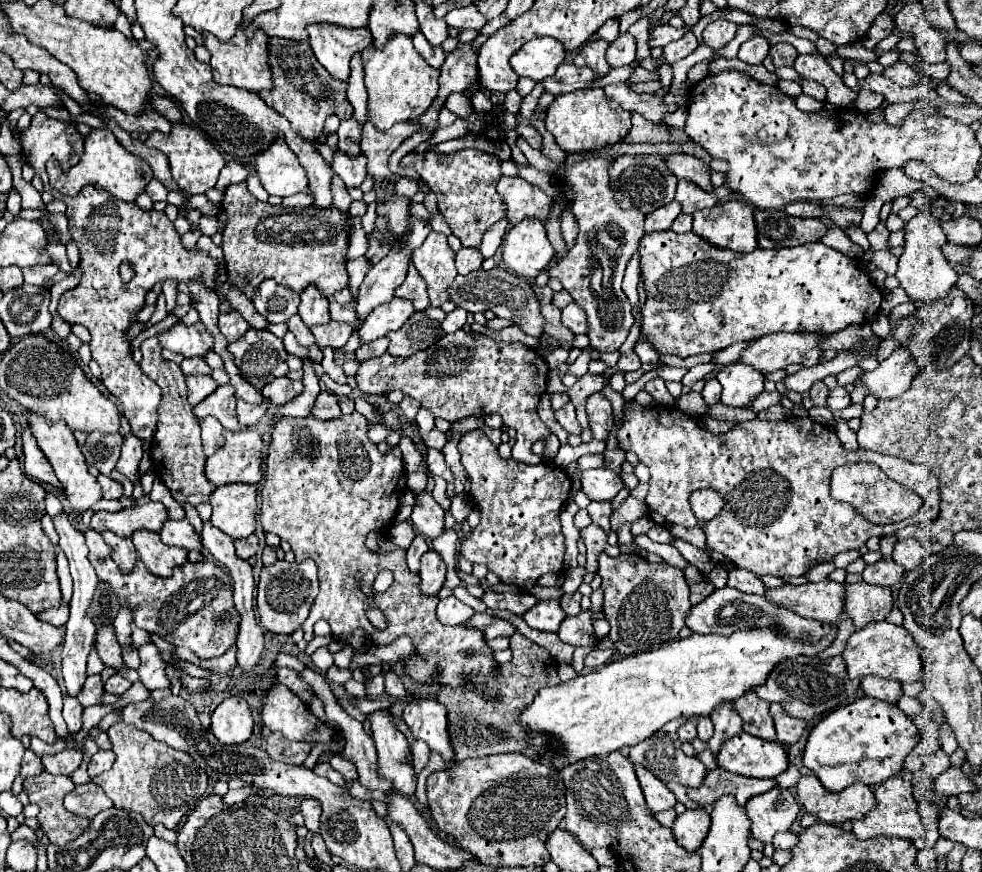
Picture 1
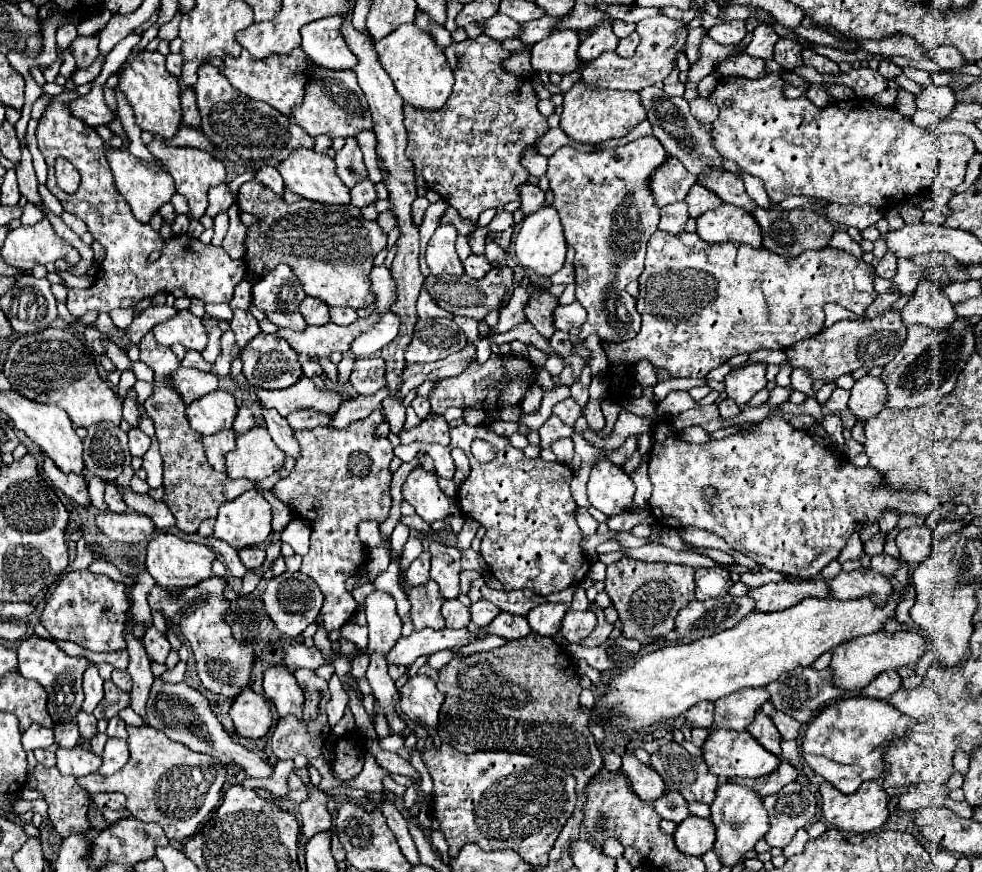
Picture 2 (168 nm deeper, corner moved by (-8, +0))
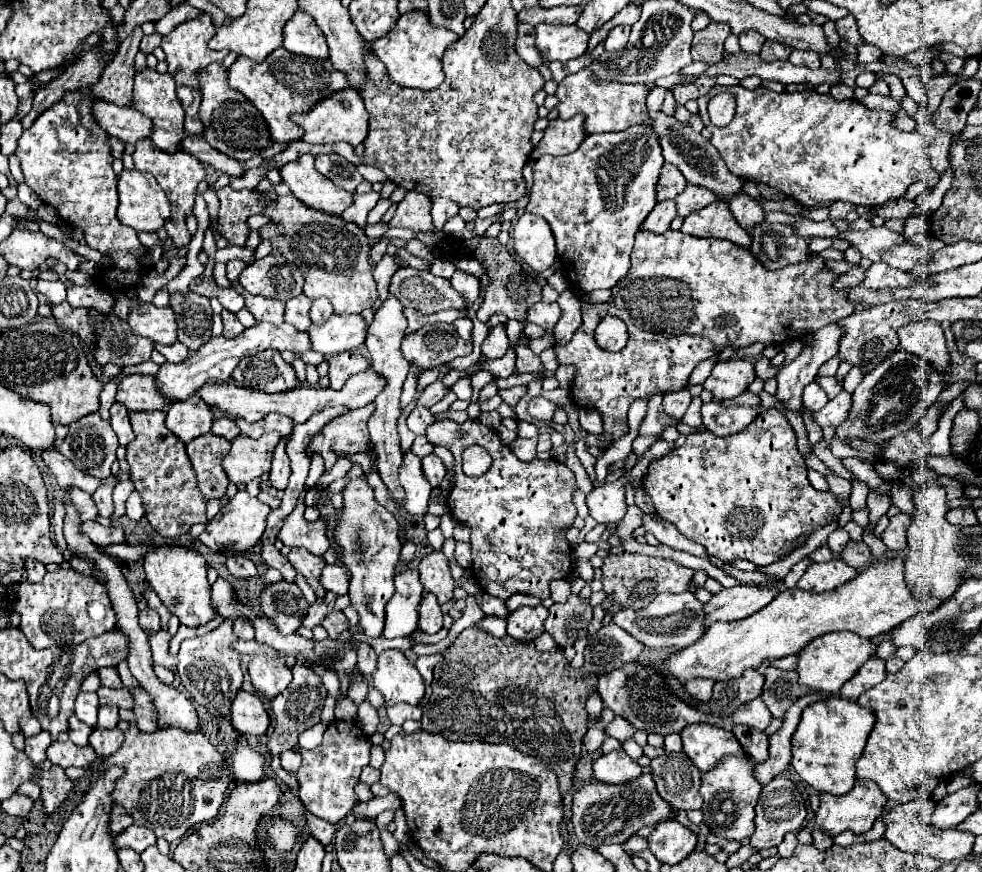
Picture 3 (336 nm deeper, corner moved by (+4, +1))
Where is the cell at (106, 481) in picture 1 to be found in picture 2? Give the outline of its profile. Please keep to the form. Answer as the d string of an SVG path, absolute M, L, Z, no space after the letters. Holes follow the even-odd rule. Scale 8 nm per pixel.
M115 486L105 488L105 502L107 502L111 512L117 512L117 514L127 512L127 506L125 506L125 502L123 502L123 498L121 498L121 494L119 494L119 490Z

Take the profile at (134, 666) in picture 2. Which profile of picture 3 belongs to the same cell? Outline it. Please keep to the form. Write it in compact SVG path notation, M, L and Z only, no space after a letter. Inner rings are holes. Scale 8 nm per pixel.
M133 687L129 689L129 693L133 695L133 713L137 719L137 727L141 731L157 731L157 725L153 725L153 705L149 701L149 693L145 693L141 687Z

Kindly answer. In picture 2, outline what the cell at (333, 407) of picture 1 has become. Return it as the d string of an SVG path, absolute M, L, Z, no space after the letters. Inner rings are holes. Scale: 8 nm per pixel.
M299 410L287 416L287 422L293 430L309 430L309 428L317 428L317 426L327 426L331 422L331 418L325 418L325 414L313 412L313 410Z

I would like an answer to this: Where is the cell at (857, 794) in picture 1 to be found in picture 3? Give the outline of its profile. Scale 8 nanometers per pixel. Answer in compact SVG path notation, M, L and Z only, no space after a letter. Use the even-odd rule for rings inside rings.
M857 779L853 789L841 797L821 793L819 799L821 799L821 805L819 805L819 811L815 813L815 823L819 825L819 829L827 831L827 835L839 835L843 831L853 831L855 835L863 835L873 827L875 819L883 813L887 805L887 799L883 797L875 781L865 781L865 779Z

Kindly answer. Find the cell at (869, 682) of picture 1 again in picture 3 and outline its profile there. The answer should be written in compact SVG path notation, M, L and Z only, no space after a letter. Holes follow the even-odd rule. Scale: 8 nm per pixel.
M873 657L873 661L865 663L859 671L857 677L853 677L851 681L847 681L841 687L841 697L843 699L857 699L863 691L871 689L873 685L881 683L881 679L885 679L887 671L885 671L885 661L881 661L879 657Z

